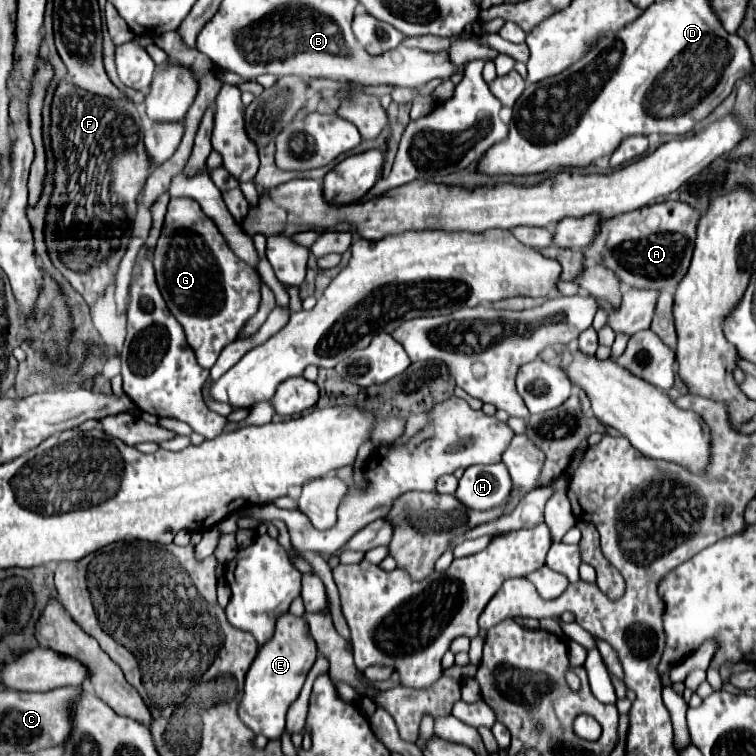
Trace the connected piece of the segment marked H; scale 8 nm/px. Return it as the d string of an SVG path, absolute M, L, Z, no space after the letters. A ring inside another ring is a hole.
M504 463L468 467L456 489L456 499L474 511L500 507L512 489Z

